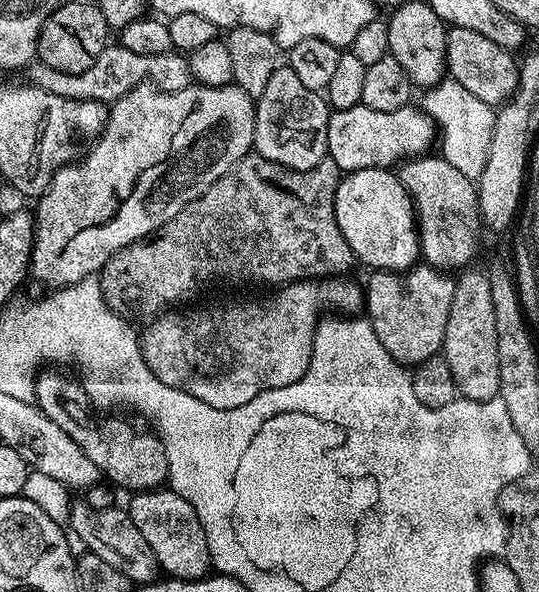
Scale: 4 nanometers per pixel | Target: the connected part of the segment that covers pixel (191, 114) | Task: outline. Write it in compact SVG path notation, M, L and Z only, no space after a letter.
M145 82L139 84L134 90L130 90L130 94L126 94L108 108L108 118L104 121L104 128L95 137L94 143L91 145L93 148L90 149L91 147L89 147L75 162L65 164L64 167L57 170L48 187L40 193L35 201L35 204L37 204L36 208L34 207L34 231L30 263L31 279L33 277L38 283L45 284L45 289L55 290L70 286L86 276L96 276L115 252L125 248L127 244L132 244L135 240L142 240L158 231L163 224L170 222L170 218L174 218L174 214L178 214L178 210L182 210L182 206L186 206L190 202L194 202L194 198L206 194L206 190L210 190L210 186L214 186L214 182L218 182L218 178L222 178L222 174L231 170L242 157L249 155L254 148L252 139L254 138L255 121L256 106L254 99L235 83L208 88L204 84L192 82L182 90L161 92L159 88L154 88L151 84Z

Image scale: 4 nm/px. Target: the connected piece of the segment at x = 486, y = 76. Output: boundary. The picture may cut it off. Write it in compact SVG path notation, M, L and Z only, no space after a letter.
M453 27L448 28L446 38L446 72L451 79L458 82L458 86L466 86L466 90L470 90L474 98L493 106L503 104L515 94L520 77L517 57L509 49L498 46L498 42L490 42L490 38L486 38L486 34L478 34L478 30Z

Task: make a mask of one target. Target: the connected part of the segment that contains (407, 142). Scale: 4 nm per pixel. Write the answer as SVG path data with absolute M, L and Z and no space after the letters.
M358 103L350 106L350 110L333 109L328 115L327 157L346 174L371 168L391 169L412 157L425 155L431 149L428 147L432 140L434 144L434 125L415 106L398 110L370 110L370 106Z

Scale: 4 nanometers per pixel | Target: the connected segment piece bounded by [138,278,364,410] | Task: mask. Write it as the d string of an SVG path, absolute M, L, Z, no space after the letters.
M325 278L322 280L297 280L295 284L286 284L283 285L279 289L280 292L277 294L276 297L273 298L273 300L264 300L261 302L261 304L228 304L225 306L225 308L196 308L193 310L193 312L180 312L184 310L169 310L153 319L151 321L152 324L149 326L148 329L145 330L143 333L142 331L139 333L138 339L140 341L140 350L142 352L142 358L146 362L146 366L150 366L150 370L156 375L156 377L161 380L162 382L166 382L166 386L174 386L178 390L182 390L183 392L189 392L191 396L194 398L198 398L202 402L206 402L206 406L214 406L218 410L226 410L228 408L237 408L238 406L246 406L246 402L250 402L250 398L254 398L258 393L264 392L268 388L281 388L282 386L286 386L287 384L293 384L294 382L298 382L298 378L302 378L302 374L306 374L306 370L308 369L308 363L310 362L310 354L312 353L312 335L316 332L316 326L318 321L321 319L322 313L320 311L323 310L323 308L332 308L328 310L335 310L337 313L340 314L356 314L361 311L361 309L364 308L364 289L361 287L361 285L358 283L355 284L354 281L348 280L352 278Z

